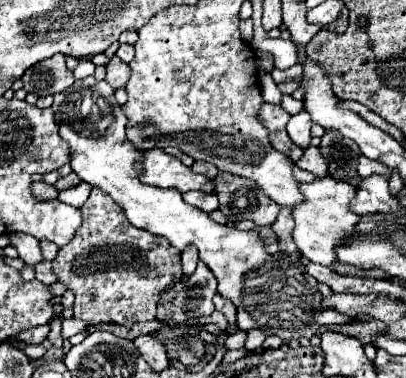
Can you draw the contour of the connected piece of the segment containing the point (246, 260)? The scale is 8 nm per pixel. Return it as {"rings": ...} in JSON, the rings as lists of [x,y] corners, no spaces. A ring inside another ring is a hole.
{"rings":[[[94,77],[76,81],[64,93],[54,95],[52,109],[60,137],[68,141],[72,149],[70,165],[74,173],[82,181],[112,195],[134,227],[164,237],[178,251],[194,245],[200,261],[206,263],[218,279],[218,293],[236,305],[240,329],[260,329],[264,335],[276,335],[280,339],[312,339],[322,327],[356,321],[356,317],[338,313],[332,307],[322,307],[324,297],[318,291],[318,281],[306,273],[298,255],[286,255],[284,251],[272,255],[256,231],[214,223],[208,213],[184,203],[178,189],[158,189],[142,183],[138,179],[142,153],[126,139],[126,115],[114,99],[114,89],[106,81],[96,81]]]}

